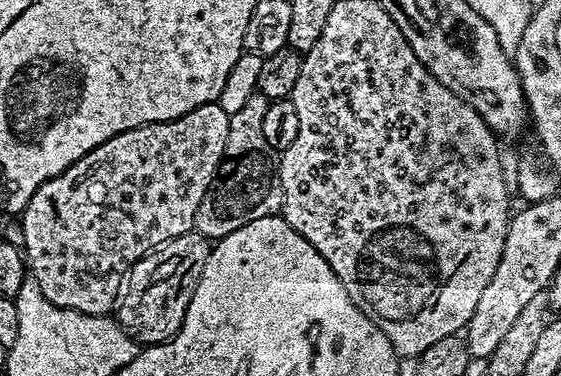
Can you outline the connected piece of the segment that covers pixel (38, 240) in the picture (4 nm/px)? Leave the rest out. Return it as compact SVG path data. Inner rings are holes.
M217 101L205 103L172 121L145 123L116 133L68 169L44 181L20 213L21 246L42 296L66 311L109 316L131 265L162 244L194 230L196 209L200 209L222 160L229 120L230 115Z

